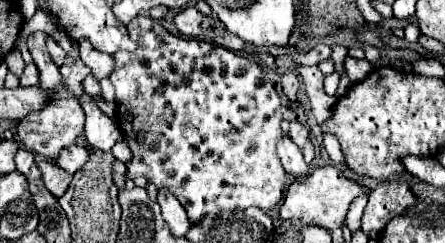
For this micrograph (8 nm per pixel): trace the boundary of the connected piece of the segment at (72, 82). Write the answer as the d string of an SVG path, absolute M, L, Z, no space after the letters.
M73 59L61 67L61 75L63 75L69 91L73 91L73 95L77 95L77 97L83 93L83 89L81 89L83 77L89 73L91 73L89 67L85 67L79 59Z

